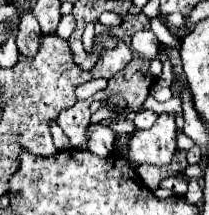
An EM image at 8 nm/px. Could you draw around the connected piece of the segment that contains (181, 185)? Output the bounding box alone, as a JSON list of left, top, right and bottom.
[160,173,188,195]

